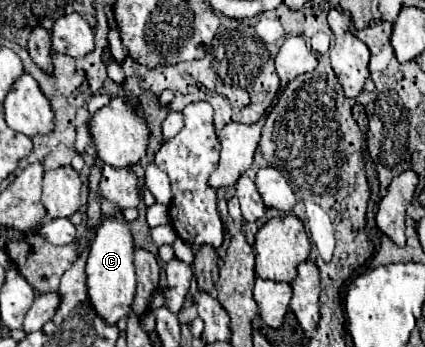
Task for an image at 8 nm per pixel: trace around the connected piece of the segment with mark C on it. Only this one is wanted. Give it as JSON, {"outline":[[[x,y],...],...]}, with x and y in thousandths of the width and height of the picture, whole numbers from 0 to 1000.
{"outline":[[[247,573],[238,585],[238,608],[247,620],[242,643],[228,660],[224,695],[209,712],[209,746],[200,769],[205,793],[205,844],[224,902],[256,937],[275,937],[280,919],[304,908],[313,856],[318,856],[318,769],[313,769],[313,683],[304,671],[299,643],[280,602],[271,602]]]}

